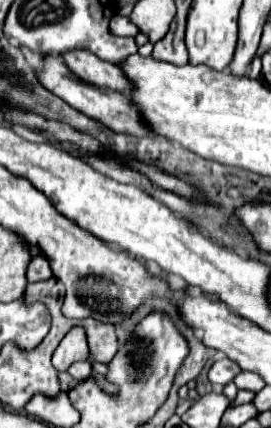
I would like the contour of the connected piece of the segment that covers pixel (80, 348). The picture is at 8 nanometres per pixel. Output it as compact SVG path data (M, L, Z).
M73 327L63 337L59 347L55 349L55 353L53 353L53 367L57 371L67 371L71 363L85 361L87 355L89 355L89 347L87 347L85 331L81 327Z

